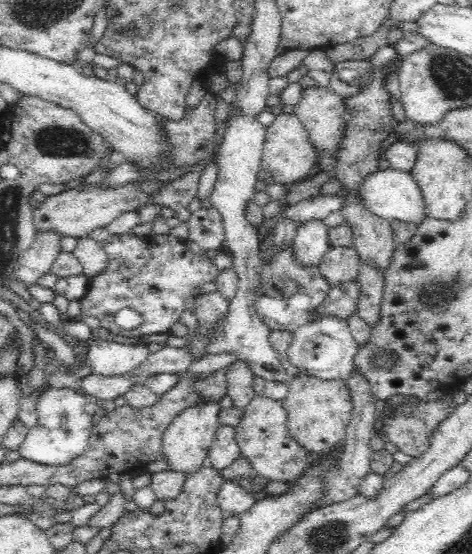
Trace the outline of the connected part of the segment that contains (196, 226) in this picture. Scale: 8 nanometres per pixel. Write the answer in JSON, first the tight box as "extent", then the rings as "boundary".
{"extent":[188,207,225,250],"boundary":[[[199,207],[190,211],[188,236],[205,250],[222,250],[225,245],[224,221],[217,208]]]}

